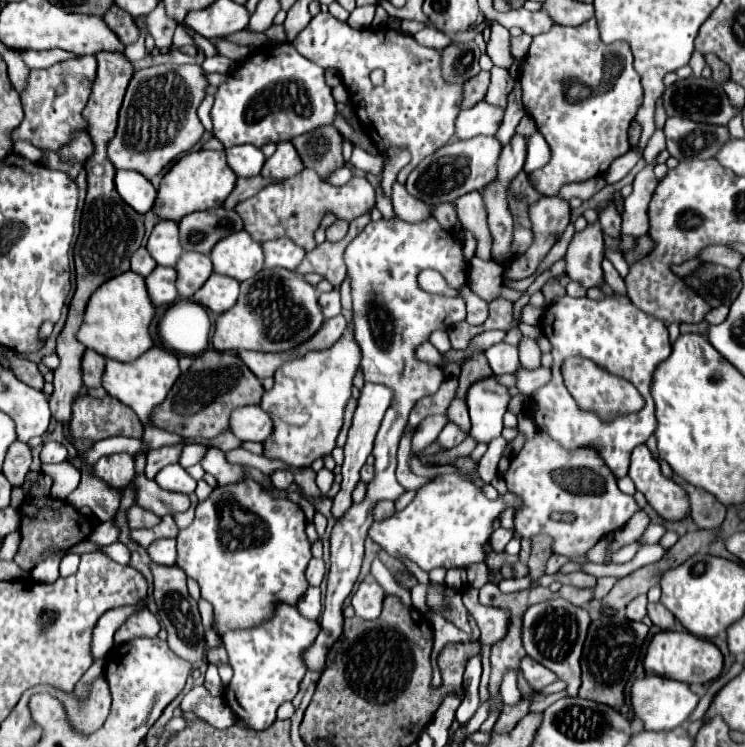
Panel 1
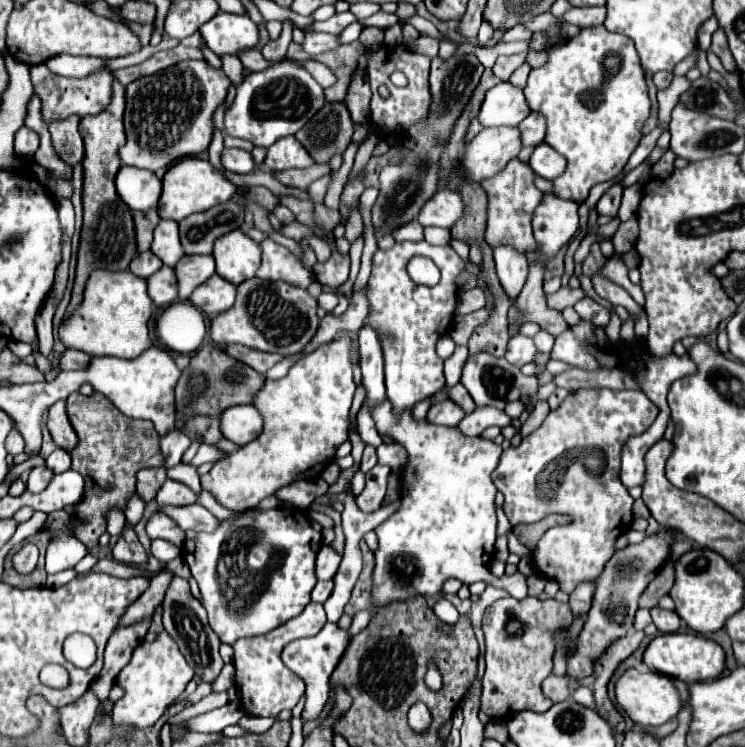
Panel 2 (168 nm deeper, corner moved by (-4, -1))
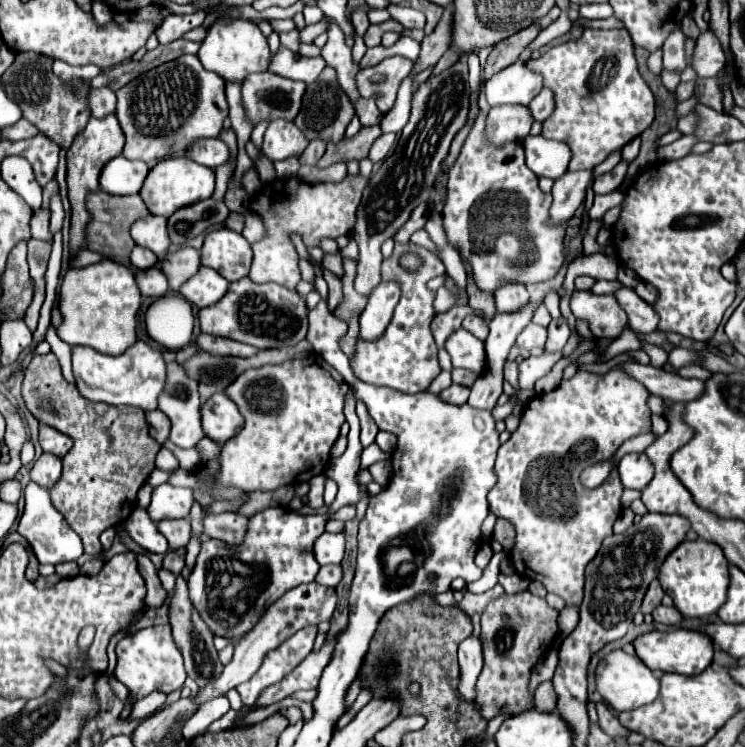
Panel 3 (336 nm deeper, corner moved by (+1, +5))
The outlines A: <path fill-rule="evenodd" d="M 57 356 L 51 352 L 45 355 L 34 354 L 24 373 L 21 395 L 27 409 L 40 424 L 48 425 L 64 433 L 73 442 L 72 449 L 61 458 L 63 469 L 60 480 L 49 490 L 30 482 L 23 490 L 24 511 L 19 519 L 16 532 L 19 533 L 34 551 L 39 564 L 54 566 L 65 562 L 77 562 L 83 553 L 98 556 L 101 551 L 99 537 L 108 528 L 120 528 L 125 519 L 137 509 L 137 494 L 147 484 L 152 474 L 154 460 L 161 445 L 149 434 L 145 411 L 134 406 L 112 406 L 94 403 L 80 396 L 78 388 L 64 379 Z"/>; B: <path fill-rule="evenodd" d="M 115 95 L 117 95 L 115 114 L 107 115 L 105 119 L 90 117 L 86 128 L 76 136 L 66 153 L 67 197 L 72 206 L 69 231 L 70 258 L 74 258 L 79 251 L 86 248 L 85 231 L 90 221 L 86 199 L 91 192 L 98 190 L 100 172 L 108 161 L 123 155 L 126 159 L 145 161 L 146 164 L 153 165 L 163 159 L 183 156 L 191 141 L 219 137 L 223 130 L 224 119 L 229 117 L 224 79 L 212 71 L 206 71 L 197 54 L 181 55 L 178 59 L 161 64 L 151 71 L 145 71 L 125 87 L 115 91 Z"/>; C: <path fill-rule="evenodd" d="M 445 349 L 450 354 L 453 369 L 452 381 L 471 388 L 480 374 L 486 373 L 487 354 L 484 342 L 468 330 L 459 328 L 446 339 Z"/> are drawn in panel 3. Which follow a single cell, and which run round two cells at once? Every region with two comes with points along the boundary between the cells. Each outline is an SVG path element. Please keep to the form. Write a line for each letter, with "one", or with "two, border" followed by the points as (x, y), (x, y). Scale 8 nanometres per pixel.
A: two, border (49, 490), (51, 504), (79, 537), (84, 552)
B: two, border (115, 113), (124, 135), (122, 154)
C: two, border (453, 368), (463, 367), (470, 369), (478, 376)

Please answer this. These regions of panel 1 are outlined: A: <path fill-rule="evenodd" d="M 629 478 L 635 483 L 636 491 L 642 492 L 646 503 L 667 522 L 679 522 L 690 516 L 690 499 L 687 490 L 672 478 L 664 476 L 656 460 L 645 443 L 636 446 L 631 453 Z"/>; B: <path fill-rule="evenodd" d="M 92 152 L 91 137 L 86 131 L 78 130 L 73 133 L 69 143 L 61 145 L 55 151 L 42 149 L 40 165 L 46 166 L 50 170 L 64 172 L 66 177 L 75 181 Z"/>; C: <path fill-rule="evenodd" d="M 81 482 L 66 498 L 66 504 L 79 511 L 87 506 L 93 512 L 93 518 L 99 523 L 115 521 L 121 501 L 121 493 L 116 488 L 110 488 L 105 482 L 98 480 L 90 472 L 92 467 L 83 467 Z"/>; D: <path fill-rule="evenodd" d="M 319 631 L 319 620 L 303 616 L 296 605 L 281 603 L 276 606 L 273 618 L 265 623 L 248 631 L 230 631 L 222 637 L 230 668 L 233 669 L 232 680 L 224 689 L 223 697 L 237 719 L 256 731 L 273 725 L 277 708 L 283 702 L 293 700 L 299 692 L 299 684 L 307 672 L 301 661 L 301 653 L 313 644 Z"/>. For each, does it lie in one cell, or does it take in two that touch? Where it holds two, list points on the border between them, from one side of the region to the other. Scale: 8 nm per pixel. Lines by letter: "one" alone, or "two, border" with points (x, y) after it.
A: one
B: one
C: one
D: one

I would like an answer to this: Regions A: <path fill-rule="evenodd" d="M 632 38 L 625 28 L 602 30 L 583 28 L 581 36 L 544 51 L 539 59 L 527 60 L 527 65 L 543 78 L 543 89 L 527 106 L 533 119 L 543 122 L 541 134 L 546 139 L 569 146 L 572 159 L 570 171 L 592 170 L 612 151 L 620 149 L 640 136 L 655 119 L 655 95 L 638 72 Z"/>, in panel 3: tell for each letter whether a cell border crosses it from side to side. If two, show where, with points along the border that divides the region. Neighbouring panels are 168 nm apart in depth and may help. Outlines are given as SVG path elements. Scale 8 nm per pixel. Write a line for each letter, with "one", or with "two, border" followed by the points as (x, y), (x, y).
A: two, border (543, 88), (548, 87), (554, 96), (554, 108), (543, 122)

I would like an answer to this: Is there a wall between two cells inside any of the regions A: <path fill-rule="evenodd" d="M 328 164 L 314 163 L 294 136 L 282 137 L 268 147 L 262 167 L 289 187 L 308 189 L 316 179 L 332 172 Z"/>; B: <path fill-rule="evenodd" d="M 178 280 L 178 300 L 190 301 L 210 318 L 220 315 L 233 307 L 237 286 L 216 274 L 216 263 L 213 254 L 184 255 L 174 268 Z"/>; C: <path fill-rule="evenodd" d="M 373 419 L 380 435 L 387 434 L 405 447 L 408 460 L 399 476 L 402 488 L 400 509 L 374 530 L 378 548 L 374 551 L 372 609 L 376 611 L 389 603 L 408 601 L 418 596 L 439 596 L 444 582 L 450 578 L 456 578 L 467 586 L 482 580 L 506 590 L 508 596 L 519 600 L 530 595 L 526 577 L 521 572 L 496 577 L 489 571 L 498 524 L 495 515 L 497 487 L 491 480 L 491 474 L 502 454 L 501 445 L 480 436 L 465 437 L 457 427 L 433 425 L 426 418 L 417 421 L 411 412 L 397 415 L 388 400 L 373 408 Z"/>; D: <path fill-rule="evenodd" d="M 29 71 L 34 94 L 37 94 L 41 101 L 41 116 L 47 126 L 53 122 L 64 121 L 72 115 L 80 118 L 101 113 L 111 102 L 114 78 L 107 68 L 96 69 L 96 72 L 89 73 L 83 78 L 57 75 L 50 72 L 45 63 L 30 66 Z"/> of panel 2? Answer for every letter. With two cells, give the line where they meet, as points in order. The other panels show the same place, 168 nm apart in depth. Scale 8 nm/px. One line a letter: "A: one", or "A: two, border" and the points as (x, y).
A: two, border (314, 164), (302, 168), (286, 168), (272, 172)
B: two, border (215, 274), (205, 280), (190, 295), (189, 300)
C: one
D: one

